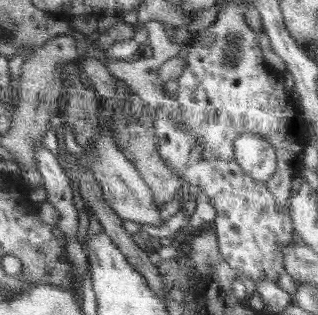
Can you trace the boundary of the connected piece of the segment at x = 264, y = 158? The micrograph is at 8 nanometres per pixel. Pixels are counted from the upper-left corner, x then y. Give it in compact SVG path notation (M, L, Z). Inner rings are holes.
M240 134L234 140L233 150L236 163L251 178L263 182L272 179L277 169L277 153L264 134Z

